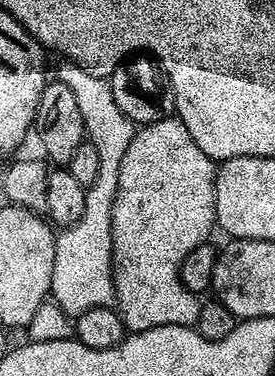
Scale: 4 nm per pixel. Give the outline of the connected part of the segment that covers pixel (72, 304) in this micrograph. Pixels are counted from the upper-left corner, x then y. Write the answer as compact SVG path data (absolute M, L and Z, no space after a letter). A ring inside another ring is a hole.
M63 59L61 63L62 65L56 72L56 78L72 90L76 102L80 105L80 118L84 118L88 143L96 146L96 154L100 154L100 166L96 178L92 178L92 182L86 185L84 212L80 214L80 218L76 218L76 222L72 226L61 229L54 237L56 258L52 262L52 286L50 287L52 299L47 298L36 309L36 314L32 314L32 322L28 322L24 329L25 335L30 335L27 337L33 342L60 342L61 340L75 339L72 318L84 314L84 310L108 308L115 303L114 251L112 250L112 218L110 215L116 198L116 186L120 180L120 162L124 158L124 153L128 151L128 146L132 143L136 131L136 125L130 121L128 114L123 114L120 106L116 106L116 101L112 95L112 86L107 77L92 74L72 60Z

